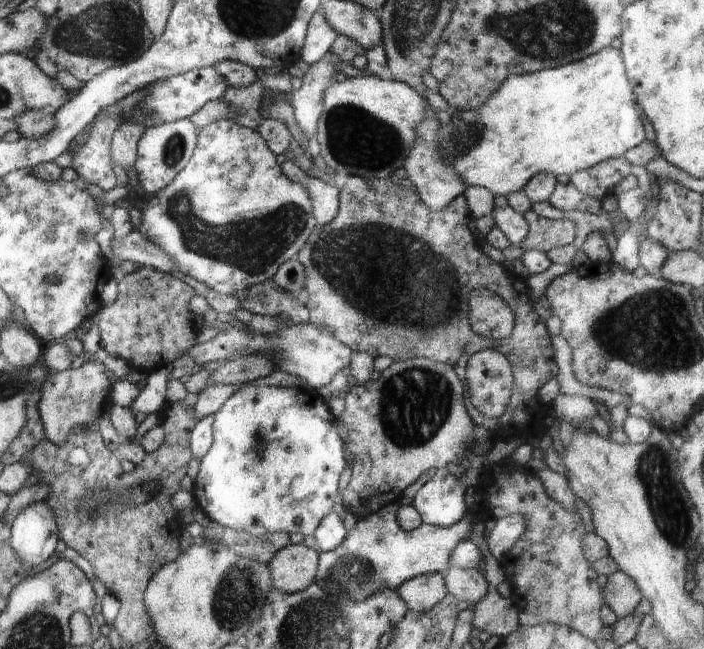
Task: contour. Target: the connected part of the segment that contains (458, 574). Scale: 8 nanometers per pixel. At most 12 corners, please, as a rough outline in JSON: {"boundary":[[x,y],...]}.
{"boundary":[[450,567],[447,594],[480,602],[490,588],[482,568]]}

